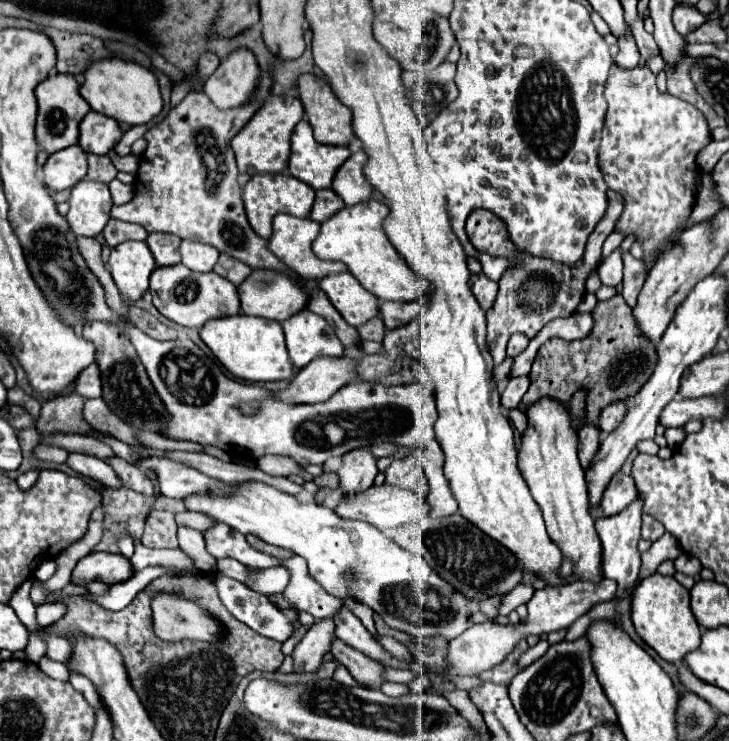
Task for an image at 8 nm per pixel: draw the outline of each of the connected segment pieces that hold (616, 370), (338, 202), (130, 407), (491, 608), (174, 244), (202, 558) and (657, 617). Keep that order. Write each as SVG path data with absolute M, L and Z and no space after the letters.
M613 296L609 300L597 302L591 314L595 318L595 328L585 340L567 342L561 338L551 338L539 348L529 374L531 388L519 404L521 410L525 410L527 404L539 400L545 394L569 406L573 392L587 388L587 416L595 422L599 418L599 412L607 404L629 398L631 394L639 392L639 388L649 380L657 362L655 344L641 336L633 322L631 308L625 304L625 300L621 296Z
M317 190L315 194L315 204L311 208L311 214L309 218L315 220L315 222L325 222L327 218L331 218L333 214L337 214L341 208L343 208L343 200L331 190Z
M89 322L83 328L83 338L95 344L95 362L101 368L103 382L101 398L105 400L109 410L135 430L149 430L165 436L165 420L169 420L169 410L165 408L165 404L161 404L161 398L157 396L157 390L153 388L145 366L141 364L129 338L121 330L105 322Z
M493 596L492 600L483 600L480 611L489 619L494 619L498 614L498 606L502 596Z
M149 234L147 236L147 246L151 248L157 266L173 266L181 262L181 254L179 254L179 244L181 238L173 236L173 234Z
M178 527L177 538L179 547L194 561L198 570L205 573L217 570L216 559L207 552L200 532L188 527Z
M655 572L639 582L631 600L631 618L637 634L667 662L683 662L699 646L701 628L689 608L689 590L671 576Z

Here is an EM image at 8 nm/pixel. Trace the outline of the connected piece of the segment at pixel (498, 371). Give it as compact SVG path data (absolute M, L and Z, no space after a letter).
M505 358L501 364L495 364L493 366L493 380L499 384L499 382L505 382L507 380L507 374L509 374L509 368L511 368L511 358Z

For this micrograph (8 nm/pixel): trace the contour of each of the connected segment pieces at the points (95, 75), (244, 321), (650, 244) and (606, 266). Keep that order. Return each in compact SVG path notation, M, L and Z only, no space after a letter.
M107 58L91 64L91 68L83 74L83 84L79 92L89 102L91 110L115 118L119 124L147 124L163 110L163 98L155 74L135 62L121 58Z
M247 314L227 316L209 320L201 328L201 340L211 348L217 360L237 378L247 382L273 382L273 380L291 380L295 366L289 360L285 348L283 328L275 320L253 318Z
M611 64L609 78L605 82L605 100L609 108L599 144L599 168L605 184L625 198L625 208L615 230L623 232L625 236L635 234L645 256L659 258L661 252L681 244L681 236L687 230L685 222L691 218L697 204L697 178L701 174L697 154L713 140L707 118L693 104L669 92L659 92L655 74L649 70L649 66L623 68L619 64Z
M617 250L613 256L605 258L598 268L599 278L603 285L617 286L622 281L623 259L621 250Z

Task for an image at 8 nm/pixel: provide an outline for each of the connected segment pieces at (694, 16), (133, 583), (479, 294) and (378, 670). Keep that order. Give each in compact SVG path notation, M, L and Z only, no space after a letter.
M675 6L673 10L673 26L677 28L679 34L689 34L695 28L699 28L705 22L705 18L689 6Z
M145 568L145 570L137 572L137 576L131 576L129 580L121 582L121 584L115 584L105 596L95 596L95 598L97 598L97 602L99 602L103 608L121 610L121 608L125 608L125 606L137 596L137 592L141 592L151 580L155 580L155 578L163 576L163 574L175 576L175 574L189 574L189 572L195 572L195 570L179 572L179 570L167 570L167 568Z
M481 272L481 274L471 274L469 286L471 286L471 290L473 290L473 294L475 294L479 306L481 306L483 310L489 310L491 304L493 304L493 300L495 300L495 296L497 296L497 282L489 280L489 278Z
M335 640L331 646L331 654L335 660L347 666L351 676L365 688L379 688L385 682L385 668L383 664L367 658L365 654L349 648L347 644L341 644L341 640Z

